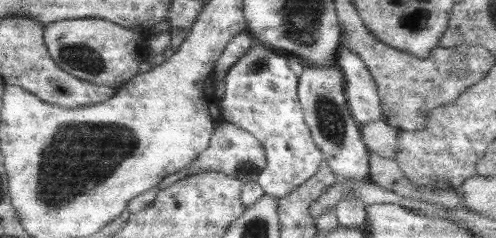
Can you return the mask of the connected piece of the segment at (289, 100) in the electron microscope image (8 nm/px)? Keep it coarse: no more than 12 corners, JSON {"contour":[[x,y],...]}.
{"contour":[[260,42],[224,77],[221,115],[255,136],[263,192],[322,166],[288,55]]}

